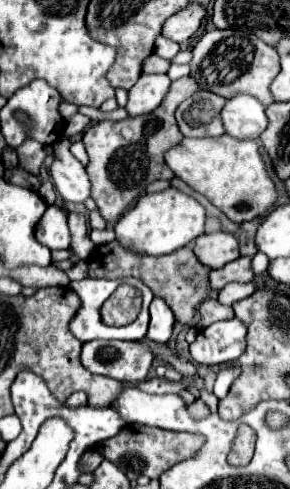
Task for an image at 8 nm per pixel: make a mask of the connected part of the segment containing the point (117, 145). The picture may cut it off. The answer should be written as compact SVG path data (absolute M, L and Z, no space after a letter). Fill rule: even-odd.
M187 75L171 83L169 97L161 103L161 109L155 109L149 115L141 117L127 117L123 121L99 121L91 127L87 127L83 135L83 145L89 155L87 173L93 181L93 193L103 219L107 223L115 223L129 207L131 203L145 191L145 187L157 179L173 179L173 171L167 167L163 155L171 147L179 145L183 135L175 121L175 109L181 101L189 99L199 89L197 81Z

